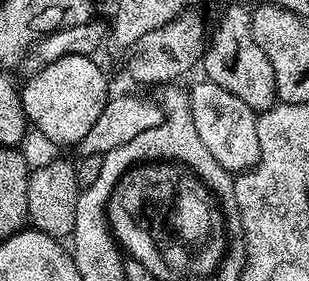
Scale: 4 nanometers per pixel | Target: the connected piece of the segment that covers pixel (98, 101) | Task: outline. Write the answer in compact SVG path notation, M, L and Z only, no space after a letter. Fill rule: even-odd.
M63 56L50 62L42 70L31 73L27 77L28 81L25 82L24 88L22 84L19 94L24 113L31 127L37 128L46 139L53 140L56 144L76 146L82 138L86 138L90 126L98 122L98 114L102 114L106 102L110 99L110 91L108 92L108 80L104 77L103 70L94 61L92 56Z

